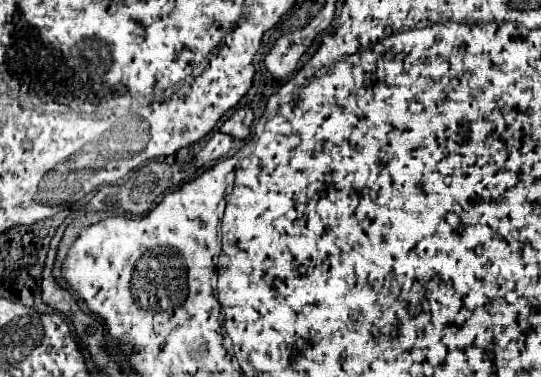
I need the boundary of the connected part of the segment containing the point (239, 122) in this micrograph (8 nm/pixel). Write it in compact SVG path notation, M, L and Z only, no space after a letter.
M243 106L221 126L221 132L229 134L231 138L245 140L251 132L251 122L253 122L253 112L251 112L249 106Z

